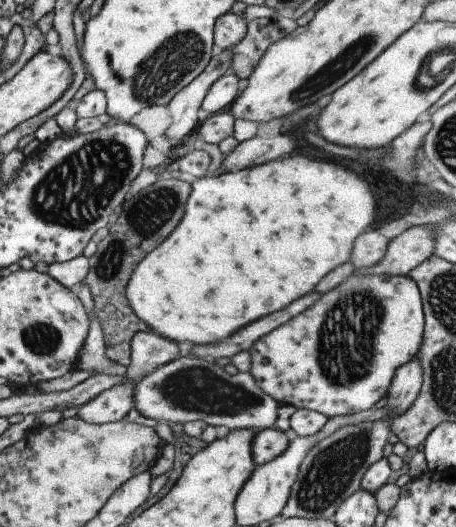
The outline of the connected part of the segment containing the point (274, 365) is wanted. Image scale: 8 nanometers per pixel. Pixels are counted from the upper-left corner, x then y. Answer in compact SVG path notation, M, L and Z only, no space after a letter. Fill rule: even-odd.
M350 274L338 286L324 292L314 304L256 339L248 348L248 373L276 404L319 412L325 417L350 415L368 410L386 395L394 371L417 354L422 336L420 295L410 277Z

